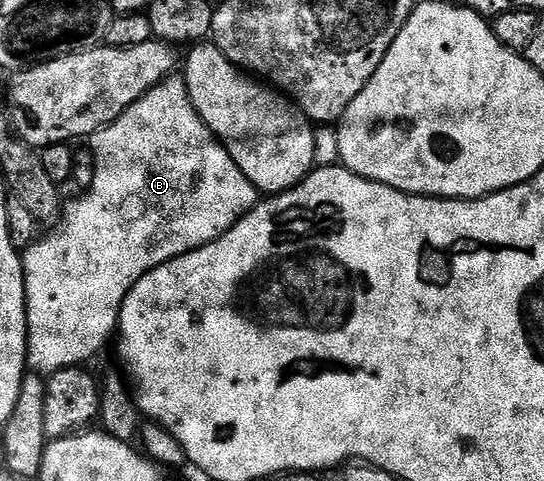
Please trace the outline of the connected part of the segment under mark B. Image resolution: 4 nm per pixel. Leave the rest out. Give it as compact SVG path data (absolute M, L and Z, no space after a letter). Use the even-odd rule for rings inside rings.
M179 75L166 77L160 85L153 87L141 99L137 99L137 103L133 103L116 121L103 126L96 133L92 133L89 138L89 148L92 155L95 156L96 165L90 189L79 195L81 197L76 201L71 201L68 205L66 202L57 224L52 228L56 229L48 237L46 234L42 239L36 241L30 249L26 250L23 257L23 271L27 274L27 295L28 298L33 299L34 312L35 309L39 312L39 321L44 325L43 337L32 336L29 341L29 369L32 374L54 375L60 369L73 369L82 366L87 363L83 361L97 356L106 347L107 340L111 336L113 338L116 336L119 328L119 313L123 310L125 299L132 287L144 275L159 265L169 264L174 257L184 257L189 251L213 243L221 235L225 235L225 231L232 229L261 200L259 190L255 188L253 183L249 183L249 179L245 179L241 167L237 167L237 163L233 163L227 148L211 134L211 128L203 122L201 115L197 115L197 111L189 99L187 82ZM75 277L79 277L80 281L79 297L75 294L74 287L71 286Z

